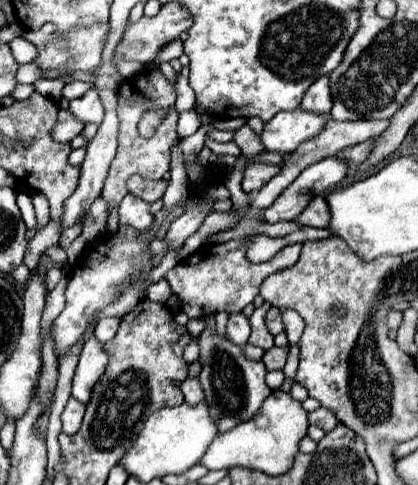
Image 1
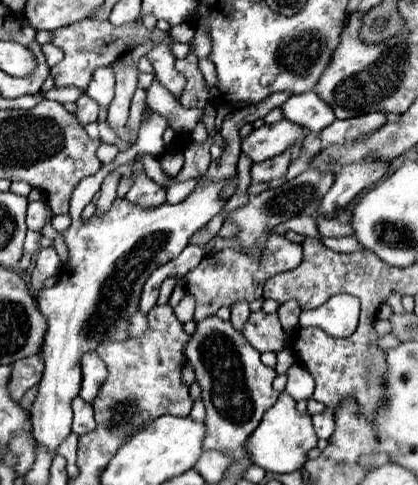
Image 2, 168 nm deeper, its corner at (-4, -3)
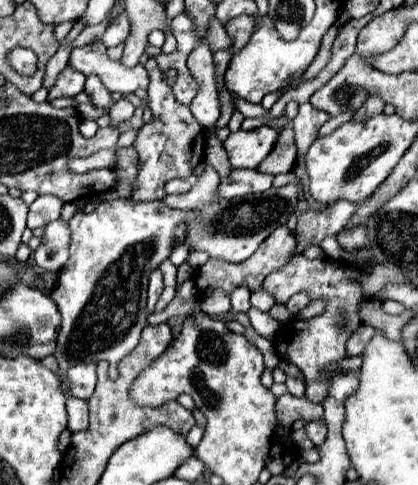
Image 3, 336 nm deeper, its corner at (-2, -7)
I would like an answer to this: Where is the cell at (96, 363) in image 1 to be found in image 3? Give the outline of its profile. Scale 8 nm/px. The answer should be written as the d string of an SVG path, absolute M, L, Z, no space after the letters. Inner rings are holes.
M77 364L69 370L71 374L71 394L81 400L89 400L97 384L97 364Z

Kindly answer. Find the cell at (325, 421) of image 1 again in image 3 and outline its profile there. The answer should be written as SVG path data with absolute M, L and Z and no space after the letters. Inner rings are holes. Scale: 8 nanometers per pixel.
M313 420L313 422L309 422L309 424L305 426L305 430L307 430L307 436L313 440L315 446L321 446L321 444L323 444L323 440L325 440L325 436L327 436L327 424L325 424L323 420Z

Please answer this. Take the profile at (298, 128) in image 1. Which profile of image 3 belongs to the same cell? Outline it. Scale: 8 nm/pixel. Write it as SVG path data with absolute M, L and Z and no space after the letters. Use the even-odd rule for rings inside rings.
M261 126L257 130L237 130L223 142L233 168L257 168L277 142L279 130Z

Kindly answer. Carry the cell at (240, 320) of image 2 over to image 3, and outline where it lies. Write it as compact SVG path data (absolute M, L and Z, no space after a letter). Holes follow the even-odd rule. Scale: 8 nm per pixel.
M235 288L235 292L231 292L231 312L233 314L247 312L251 308L249 296L251 292L247 292L247 288Z

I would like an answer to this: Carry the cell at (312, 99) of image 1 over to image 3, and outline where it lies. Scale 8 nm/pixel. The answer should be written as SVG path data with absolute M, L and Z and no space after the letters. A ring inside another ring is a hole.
M309 102L299 104L299 112L293 118L293 130L295 130L295 142L299 148L299 154L307 152L313 140L317 138L319 128L329 120L329 116L317 108L313 108Z

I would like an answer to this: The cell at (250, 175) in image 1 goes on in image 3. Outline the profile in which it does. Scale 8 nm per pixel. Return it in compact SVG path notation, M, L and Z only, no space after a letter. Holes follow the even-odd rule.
M283 128L279 134L279 140L275 144L275 148L271 150L271 154L259 164L257 172L261 174L287 174L293 170L295 166L295 158L297 158L297 146L295 146L295 138L293 138L293 130L291 128Z

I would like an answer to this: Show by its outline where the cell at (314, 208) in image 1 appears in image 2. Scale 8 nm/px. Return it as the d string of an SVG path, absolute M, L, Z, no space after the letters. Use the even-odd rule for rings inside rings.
M343 210L343 212L337 212L335 218L317 218L317 226L319 226L319 232L321 236L353 236L353 228L349 224L351 220L351 210Z

